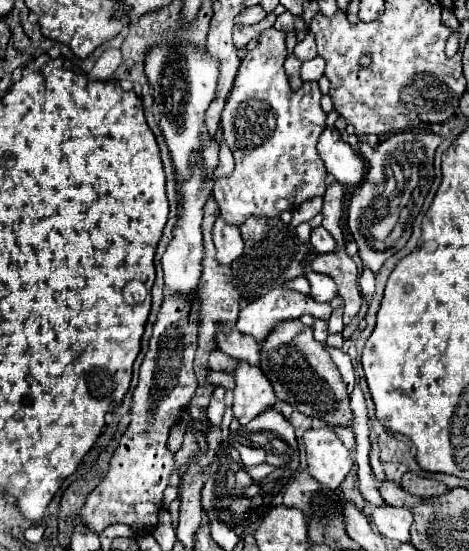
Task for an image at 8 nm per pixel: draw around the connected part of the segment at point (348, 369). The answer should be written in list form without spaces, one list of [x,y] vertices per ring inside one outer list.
[[[327,347],[327,350],[332,361],[334,361],[334,363],[338,365],[338,369],[340,369],[340,375],[342,375],[342,381],[344,381],[348,393],[352,393],[352,389],[354,389],[354,385],[356,385],[356,375],[354,375],[351,358],[338,348]]]

